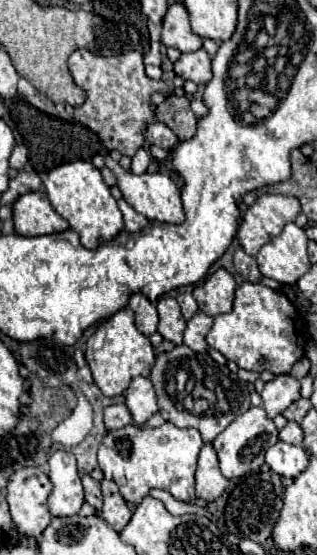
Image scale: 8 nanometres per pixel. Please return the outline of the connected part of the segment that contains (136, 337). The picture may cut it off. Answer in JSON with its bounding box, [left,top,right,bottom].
[86,307,156,397]

